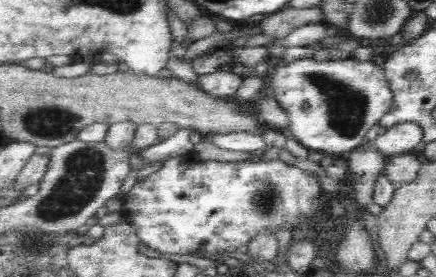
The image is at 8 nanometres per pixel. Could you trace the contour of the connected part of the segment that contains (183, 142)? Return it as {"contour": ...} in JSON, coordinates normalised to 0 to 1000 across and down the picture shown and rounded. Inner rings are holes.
{"contour":[[[404,469],[388,498],[356,516],[351,527],[321,545],[333,578],[374,585],[397,567],[429,560],[443,545],[445,520],[438,516],[438,469]]]}

